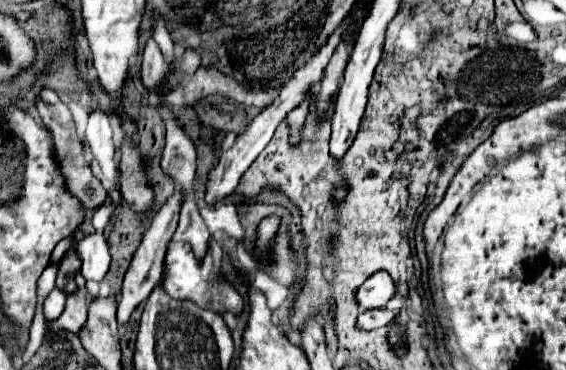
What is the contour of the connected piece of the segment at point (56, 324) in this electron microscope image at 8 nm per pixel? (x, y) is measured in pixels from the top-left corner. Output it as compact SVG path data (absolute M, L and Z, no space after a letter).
M80 274L74 276L76 284L78 284L78 292L68 296L66 298L66 306L64 306L64 312L52 320L48 326L52 332L60 332L60 330L66 330L66 332L74 332L78 334L78 330L84 326L86 322L86 312L88 312L88 292L84 288L84 278Z

